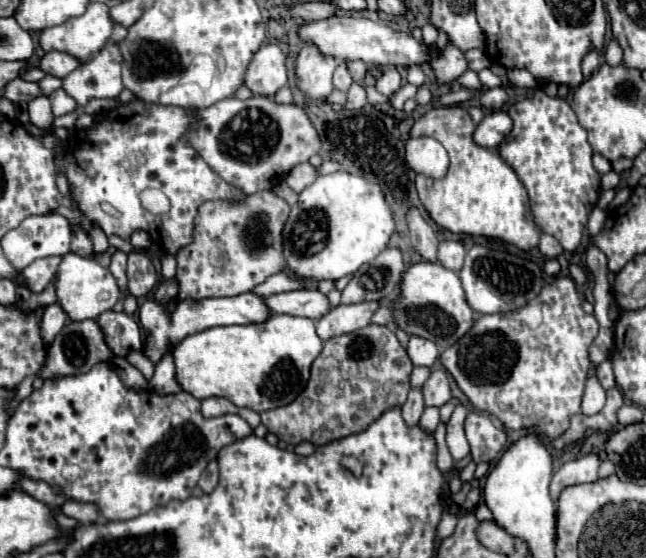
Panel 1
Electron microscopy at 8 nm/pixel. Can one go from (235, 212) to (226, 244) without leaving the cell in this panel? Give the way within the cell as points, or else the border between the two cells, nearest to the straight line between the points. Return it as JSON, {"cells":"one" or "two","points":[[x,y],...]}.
{"cells":"one","points":[[242,226]]}

